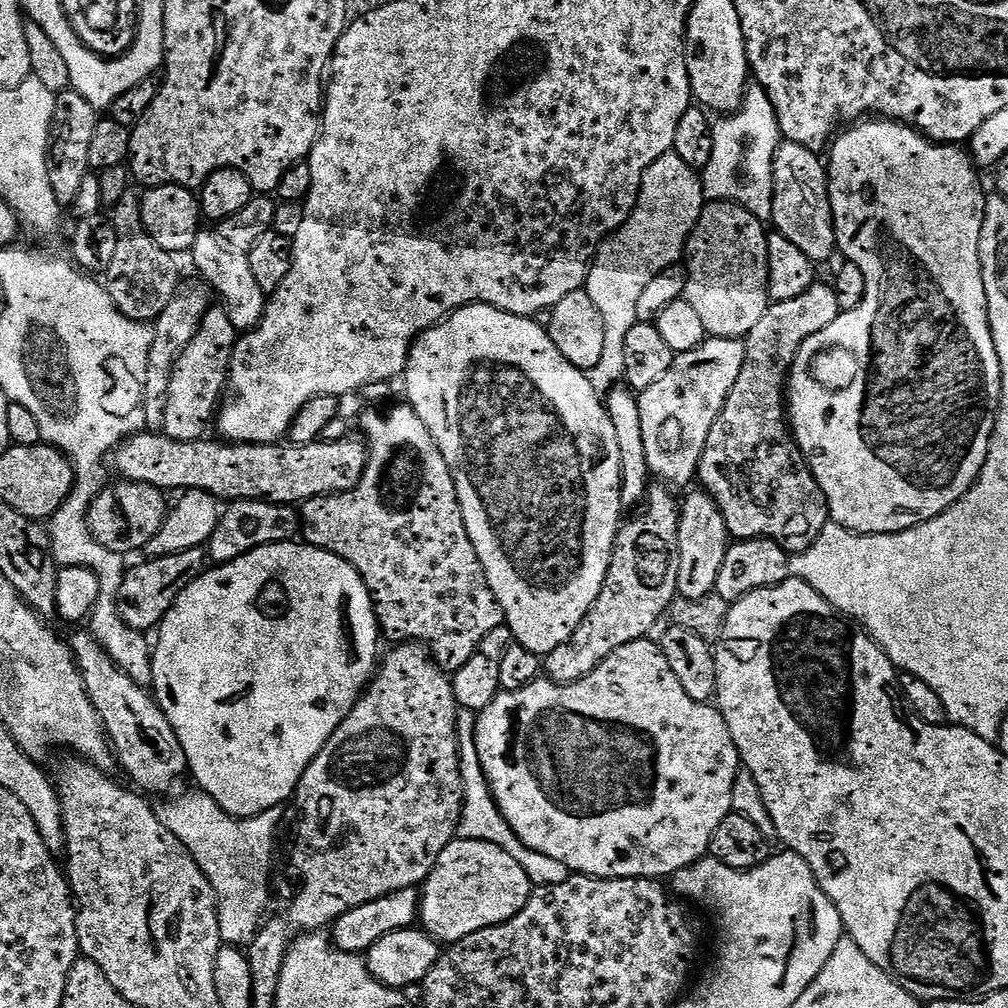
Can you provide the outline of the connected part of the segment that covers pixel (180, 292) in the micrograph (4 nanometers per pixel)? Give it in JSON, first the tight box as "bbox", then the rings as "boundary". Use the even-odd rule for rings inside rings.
{"bbox":[144,279,214,433],"boundary":[[[185,279],[176,288],[170,306],[154,321],[152,333],[154,342],[150,346],[150,362],[146,362],[146,390],[144,391],[144,426],[147,431],[163,433],[166,422],[166,402],[170,394],[170,378],[182,350],[190,346],[194,334],[198,334],[200,324],[206,318],[208,309],[213,307],[214,293],[199,279]]]}

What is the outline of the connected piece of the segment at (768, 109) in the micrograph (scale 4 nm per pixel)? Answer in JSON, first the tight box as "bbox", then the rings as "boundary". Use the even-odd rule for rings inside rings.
{"bbox":[701,81,782,222],"boundary":[[[749,81],[744,91],[743,102],[733,114],[717,119],[712,126],[714,134],[714,151],[710,162],[702,170],[701,184],[705,199],[713,203],[732,203],[749,210],[759,220],[768,222],[773,212],[773,158],[777,147],[782,142],[777,115],[774,114],[773,103],[766,96],[765,90],[756,81]]]}

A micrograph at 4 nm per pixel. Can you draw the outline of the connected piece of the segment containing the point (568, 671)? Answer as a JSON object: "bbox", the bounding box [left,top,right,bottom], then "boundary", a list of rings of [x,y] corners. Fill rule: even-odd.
{"bbox":[542,486,680,684],"boundary":[[[664,486],[649,487],[646,503],[639,513],[641,516],[629,524],[627,521],[621,527],[598,602],[590,606],[590,614],[582,618],[582,626],[578,626],[578,630],[574,630],[574,634],[570,634],[570,638],[558,646],[558,650],[543,657],[542,672],[547,679],[556,684],[573,684],[586,678],[586,674],[610,658],[618,646],[645,639],[650,626],[658,618],[666,616],[678,596],[676,587],[680,561],[680,504],[671,494]]]}

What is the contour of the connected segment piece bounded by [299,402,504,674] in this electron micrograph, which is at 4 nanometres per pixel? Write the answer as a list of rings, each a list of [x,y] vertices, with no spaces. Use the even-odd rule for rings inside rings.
[[[401,402],[397,408],[384,408],[381,412],[372,406],[365,407],[363,414],[360,415],[358,427],[364,431],[362,436],[368,449],[366,470],[362,474],[358,486],[354,486],[354,490],[333,496],[319,496],[313,500],[307,500],[302,505],[299,513],[303,539],[316,548],[325,548],[327,552],[338,554],[338,558],[350,562],[350,566],[354,566],[354,570],[358,570],[362,582],[366,582],[368,592],[372,595],[372,604],[376,608],[376,622],[380,626],[385,641],[422,644],[445,673],[457,672],[459,668],[466,666],[470,654],[474,654],[474,650],[478,650],[478,642],[482,642],[482,638],[486,638],[486,634],[490,634],[490,630],[494,630],[499,624],[504,623],[504,611],[498,598],[494,598],[494,590],[490,590],[490,582],[486,582],[486,574],[482,570],[482,562],[478,562],[478,554],[470,542],[470,534],[466,534],[454,478],[446,466],[446,458],[442,458],[442,450],[438,450],[438,442],[434,442],[430,430],[426,430],[426,422],[422,422],[422,418],[418,418],[416,411],[407,402]]]

